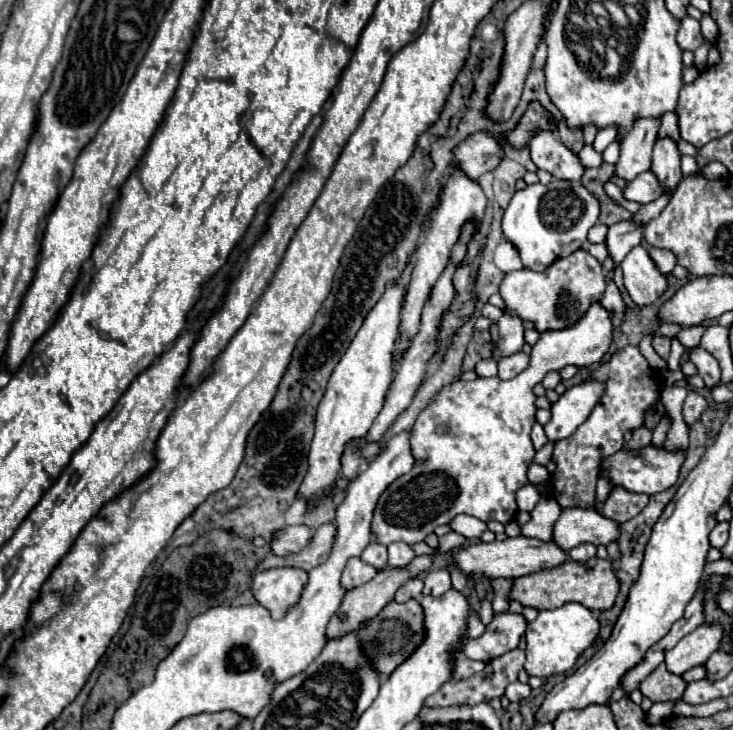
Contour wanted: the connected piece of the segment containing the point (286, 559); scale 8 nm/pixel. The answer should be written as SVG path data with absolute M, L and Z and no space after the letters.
M324 524L324 526L316 528L310 544L302 552L296 552L296 554L290 554L290 556L268 554L262 560L262 564L258 564L258 568L254 568L254 574L262 572L262 570L268 570L268 568L278 568L278 566L292 566L292 568L302 568L302 570L310 572L312 568L316 568L318 564L322 564L330 556L334 532L336 532L334 524Z

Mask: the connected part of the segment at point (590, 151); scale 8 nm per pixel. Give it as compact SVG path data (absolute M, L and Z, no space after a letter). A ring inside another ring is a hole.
M584 146L584 148L580 150L578 158L580 158L580 164L582 164L584 168L598 168L598 166L602 164L602 156L600 156L592 146Z

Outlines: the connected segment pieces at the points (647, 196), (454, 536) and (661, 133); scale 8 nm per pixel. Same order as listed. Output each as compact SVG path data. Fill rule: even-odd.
M648 170L648 172L638 174L634 180L630 180L626 184L626 188L622 190L622 194L626 200L634 200L638 204L648 204L662 196L662 188L660 188L656 176Z
M450 532L450 534L440 538L440 550L442 552L452 552L452 550L458 550L460 546L464 546L464 542L466 542L466 538L462 534Z
M666 112L660 120L660 130L658 130L658 138L672 138L674 142L680 140L680 132L678 132L678 124L676 124L676 114L674 112Z

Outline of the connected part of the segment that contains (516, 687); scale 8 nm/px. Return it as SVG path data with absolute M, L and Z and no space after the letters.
M512 682L512 684L508 684L506 686L506 692L504 692L504 696L510 700L510 702L520 702L520 700L524 700L524 698L528 698L528 694L530 694L530 686L528 684L522 684L522 682Z

